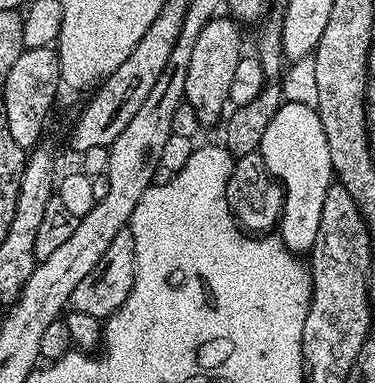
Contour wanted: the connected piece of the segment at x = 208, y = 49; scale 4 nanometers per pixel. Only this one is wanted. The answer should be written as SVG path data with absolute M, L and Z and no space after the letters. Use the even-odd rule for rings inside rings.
M232 18L221 19L209 20L207 26L203 26L203 30L199 30L199 38L195 38L195 50L191 50L191 63L187 65L184 103L191 106L191 110L197 115L201 126L213 124L217 119L219 119L218 121L222 119L223 113L230 103L229 95L235 66L239 65L243 55L241 32L237 29L240 28L238 21Z

